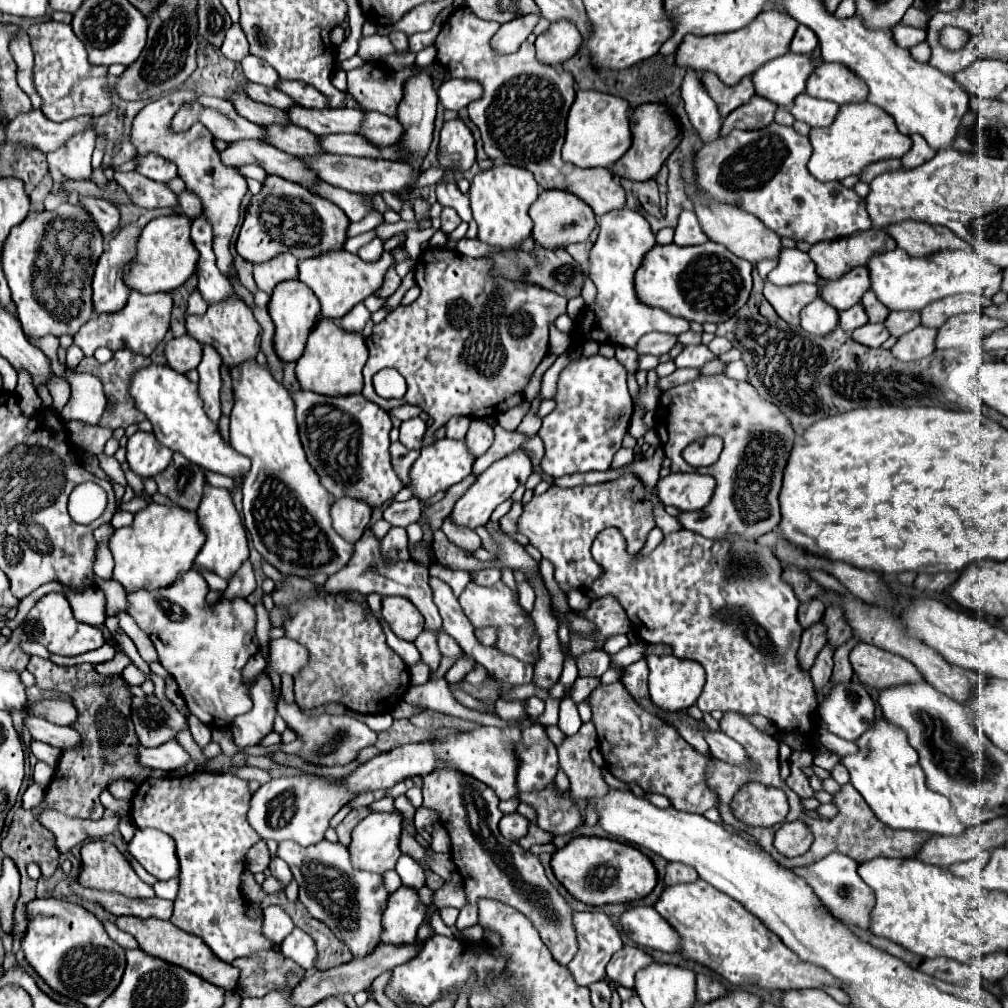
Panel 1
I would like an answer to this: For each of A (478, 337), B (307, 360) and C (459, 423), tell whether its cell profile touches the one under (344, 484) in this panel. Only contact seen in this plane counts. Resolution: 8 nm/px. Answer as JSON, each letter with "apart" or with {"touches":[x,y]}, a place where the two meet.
{"A":{"touches":[374,402]},"B":{"touches":[327,395]},"C":"apart"}

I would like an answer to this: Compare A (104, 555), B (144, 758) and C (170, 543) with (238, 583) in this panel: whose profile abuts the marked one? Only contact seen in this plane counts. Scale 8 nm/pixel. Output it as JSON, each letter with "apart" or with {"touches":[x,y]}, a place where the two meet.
{"A":"apart","B":"apart","C":"apart"}

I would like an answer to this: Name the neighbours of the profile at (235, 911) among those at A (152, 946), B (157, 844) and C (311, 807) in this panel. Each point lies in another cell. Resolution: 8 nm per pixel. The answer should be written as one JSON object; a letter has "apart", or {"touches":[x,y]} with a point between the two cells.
{"A":{"touches":[202,940]},"B":{"touches":[173,841]},"C":{"touches":[249,822]}}

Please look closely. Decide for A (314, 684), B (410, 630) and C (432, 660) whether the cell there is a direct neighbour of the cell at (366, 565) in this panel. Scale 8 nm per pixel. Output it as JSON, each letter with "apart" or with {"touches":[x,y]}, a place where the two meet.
{"A":{"touches":[323,594]},"B":{"touches":[413,605]},"C":{"touches":[435,641]}}

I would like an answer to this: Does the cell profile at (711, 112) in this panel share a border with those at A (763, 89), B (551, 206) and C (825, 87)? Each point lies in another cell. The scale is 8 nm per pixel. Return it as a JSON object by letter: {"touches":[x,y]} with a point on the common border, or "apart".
{"A":"apart","B":"apart","C":"apart"}

